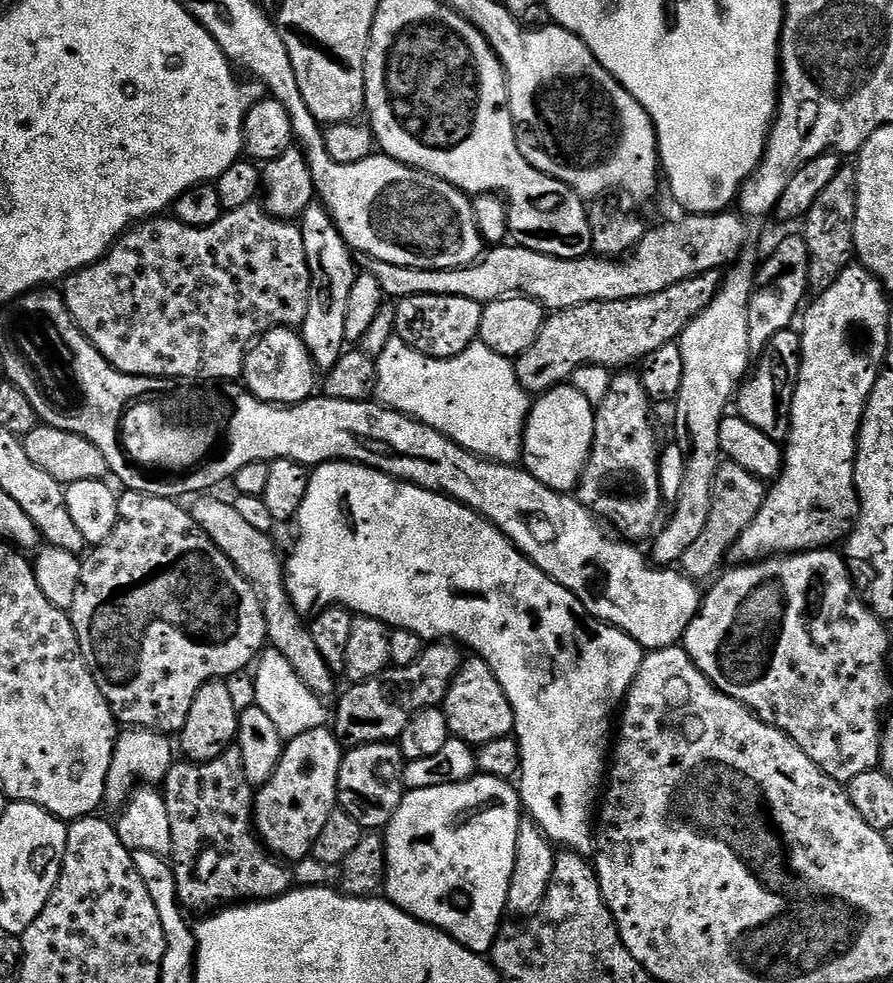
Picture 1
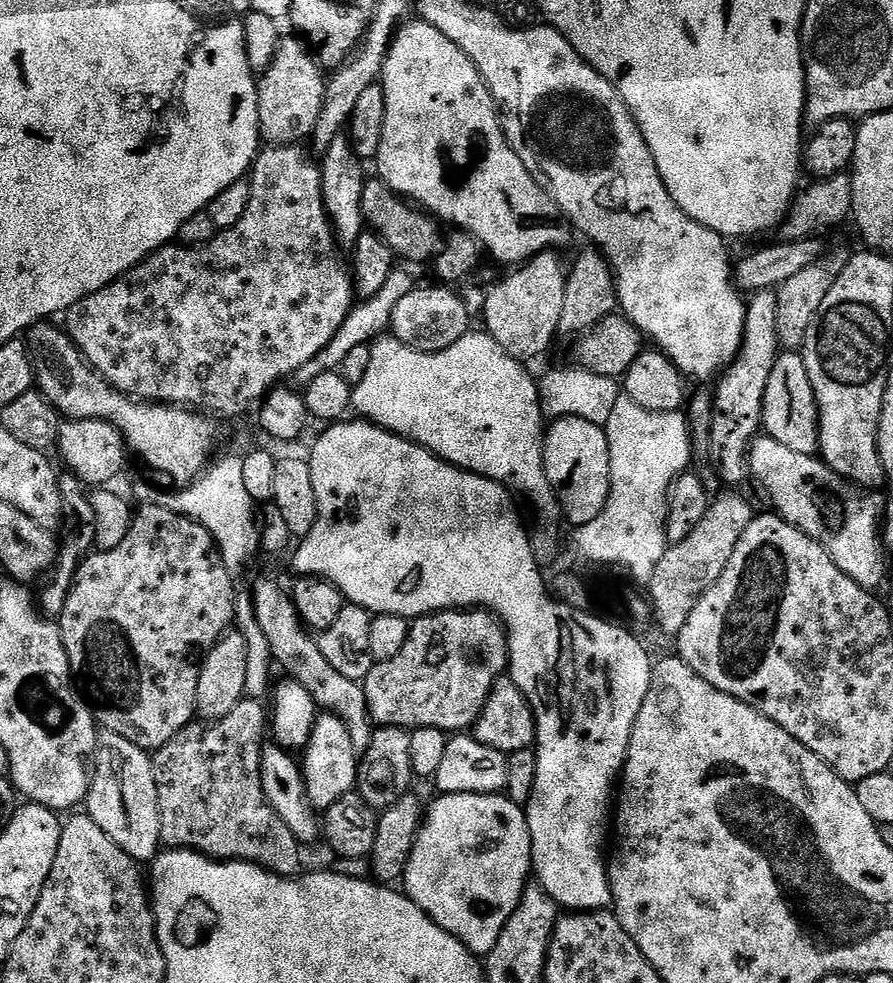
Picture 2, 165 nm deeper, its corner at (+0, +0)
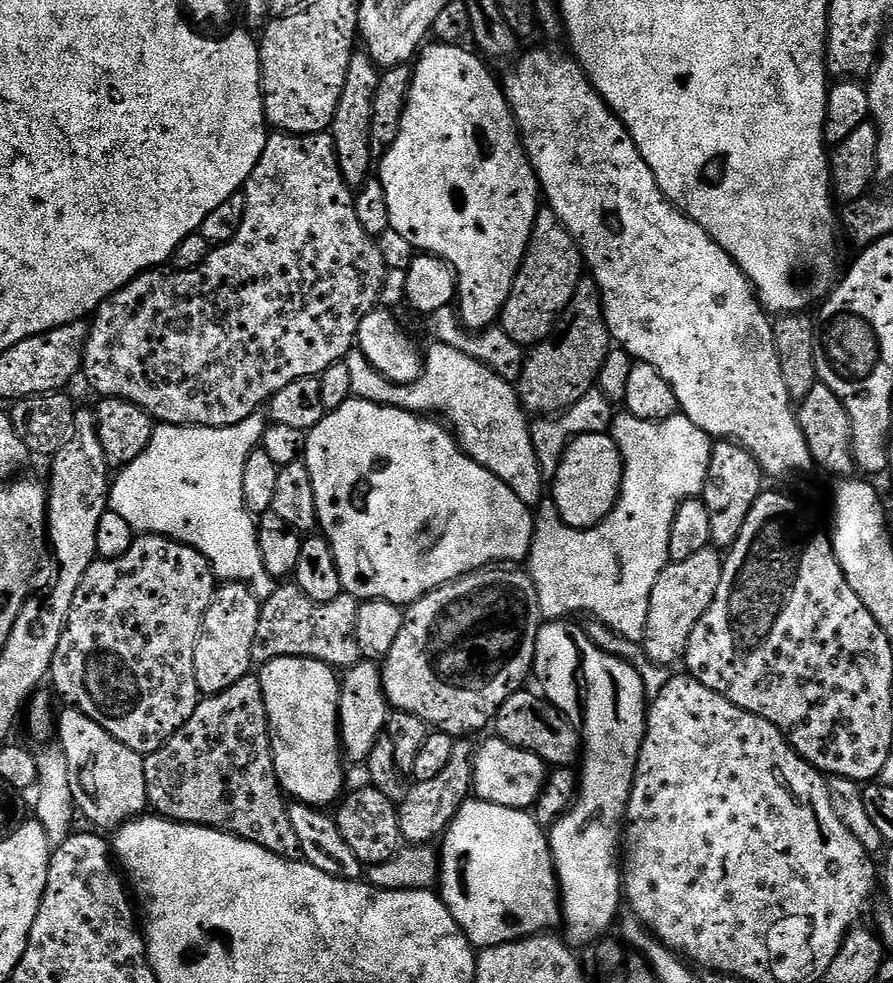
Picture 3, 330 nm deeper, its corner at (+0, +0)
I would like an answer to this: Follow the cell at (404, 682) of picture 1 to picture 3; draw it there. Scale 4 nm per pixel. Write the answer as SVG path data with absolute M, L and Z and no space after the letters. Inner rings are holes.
M496 566L471 572L428 592L405 609L394 650L382 661L388 703L395 711L414 712L435 731L468 738L495 721L506 698L521 691L535 665L537 635L542 617L537 587L524 570Z

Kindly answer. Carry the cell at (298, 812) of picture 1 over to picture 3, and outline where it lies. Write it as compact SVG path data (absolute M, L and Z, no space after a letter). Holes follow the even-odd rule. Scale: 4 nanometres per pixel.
M361 659L359 664L343 673L340 682L340 743L343 755L356 764L367 762L370 750L374 750L378 738L385 735L389 715L390 705L381 665Z

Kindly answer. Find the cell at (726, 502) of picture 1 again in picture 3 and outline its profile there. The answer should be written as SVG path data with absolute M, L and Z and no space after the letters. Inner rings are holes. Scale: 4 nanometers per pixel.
M711 547L703 548L694 558L682 558L682 562L669 562L654 582L650 614L646 614L646 630L643 645L646 654L656 664L679 665L690 646L690 634L694 626L710 610L716 597L718 582L722 578L723 563L712 561Z

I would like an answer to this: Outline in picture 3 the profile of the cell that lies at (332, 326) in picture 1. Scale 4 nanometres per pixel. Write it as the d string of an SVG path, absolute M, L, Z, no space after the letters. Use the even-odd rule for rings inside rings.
M360 50L353 55L346 70L346 86L342 90L342 98L338 102L338 110L334 114L334 122L330 129L332 145L336 147L338 166L342 170L345 182L353 190L359 189L374 172L374 157L370 150L370 124L374 118L374 96L378 90L381 71L367 52Z

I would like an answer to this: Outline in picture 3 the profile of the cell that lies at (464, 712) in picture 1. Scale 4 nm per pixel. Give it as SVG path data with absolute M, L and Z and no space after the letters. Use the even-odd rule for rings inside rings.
M521 690L510 698L506 698L496 714L494 721L495 735L510 746L526 750L538 758L542 758L545 765L566 768L575 765L582 756L582 745L577 725L571 724L558 709L549 704L543 695L535 691Z

